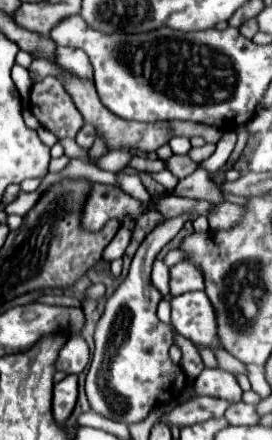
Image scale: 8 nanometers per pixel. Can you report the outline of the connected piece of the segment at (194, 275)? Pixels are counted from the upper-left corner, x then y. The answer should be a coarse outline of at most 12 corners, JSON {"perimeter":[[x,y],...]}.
{"perimeter":[[192,262],[170,268],[170,292],[204,290],[204,270]]}

